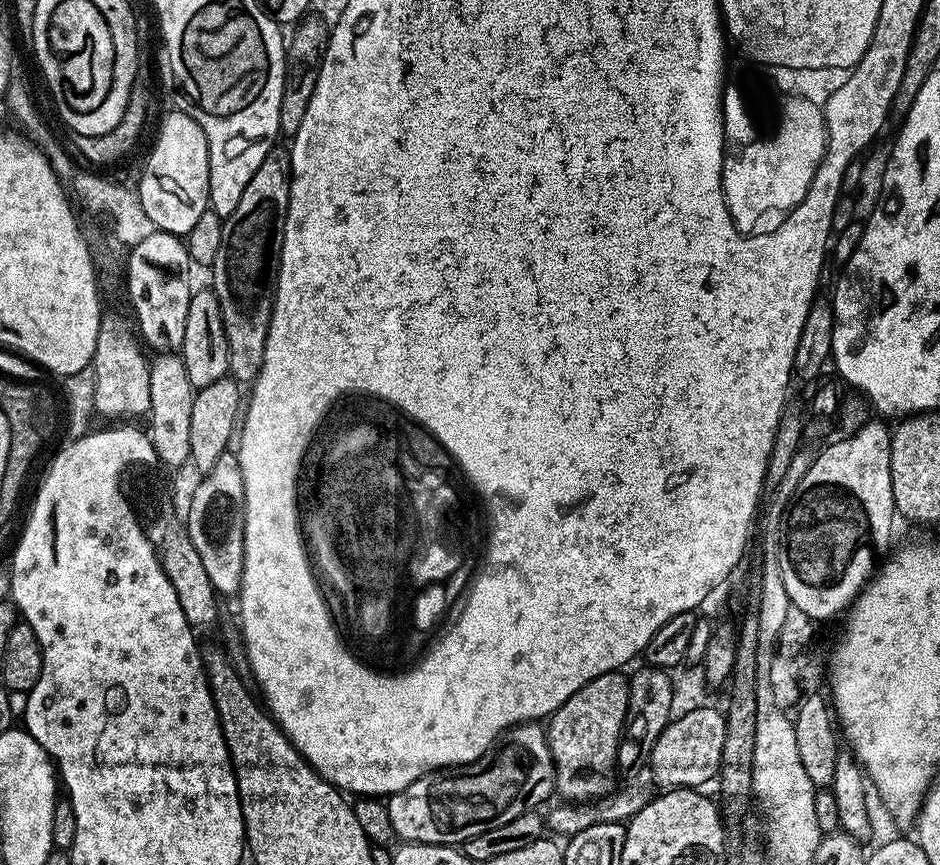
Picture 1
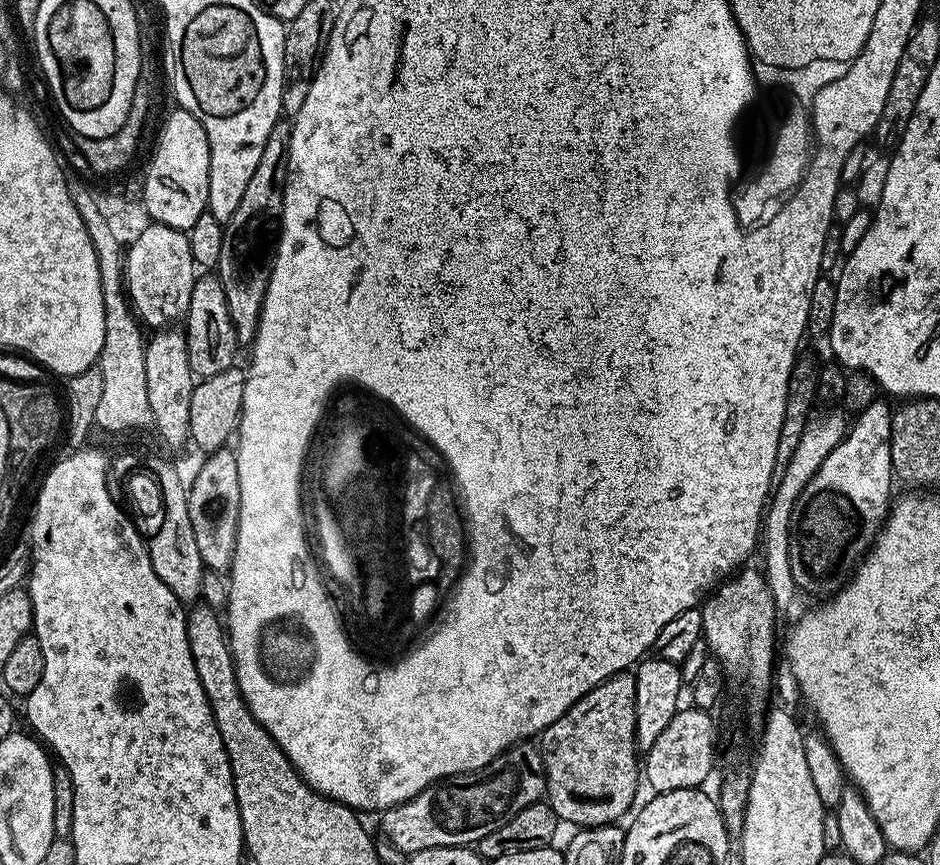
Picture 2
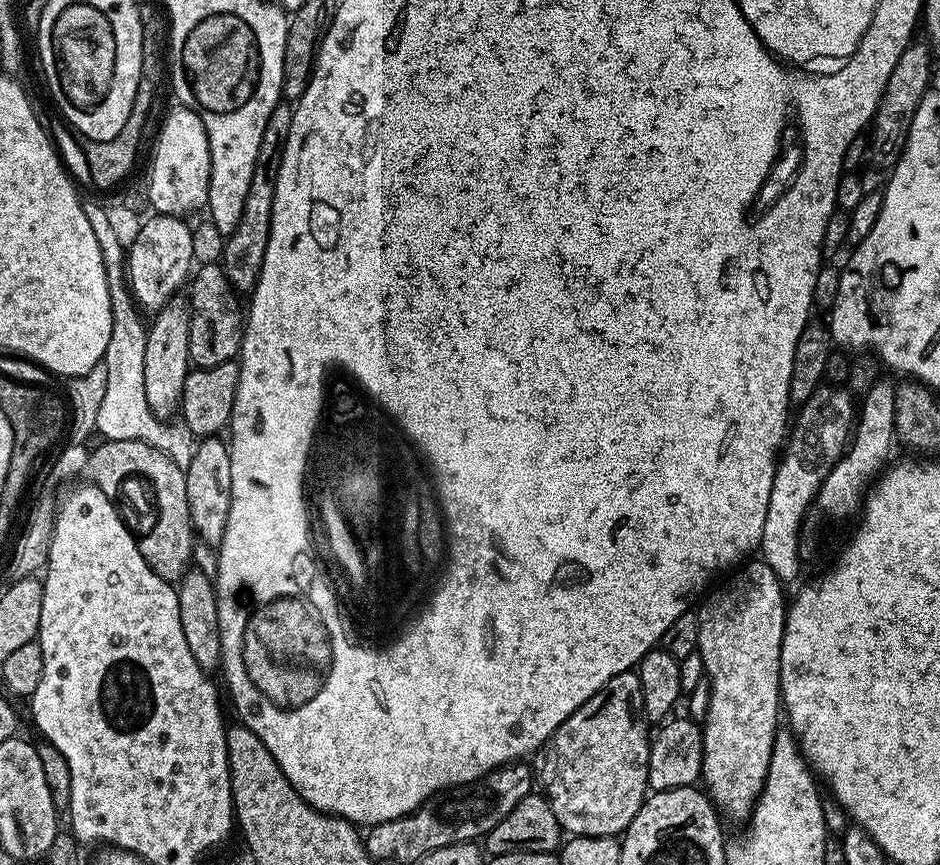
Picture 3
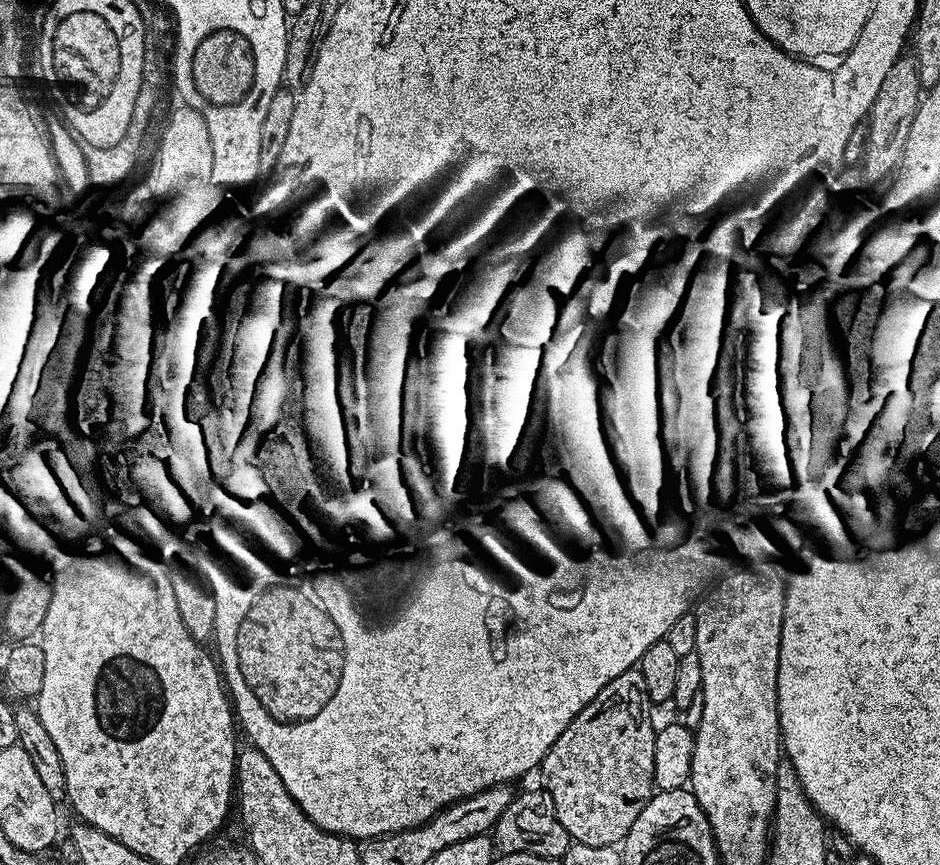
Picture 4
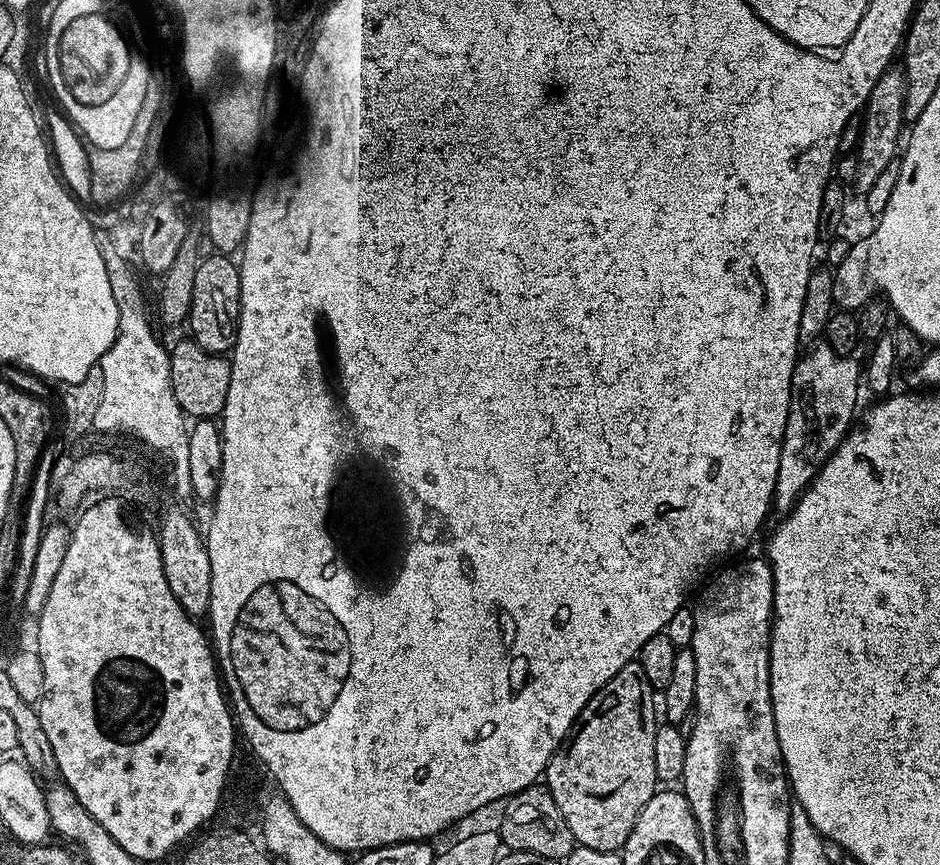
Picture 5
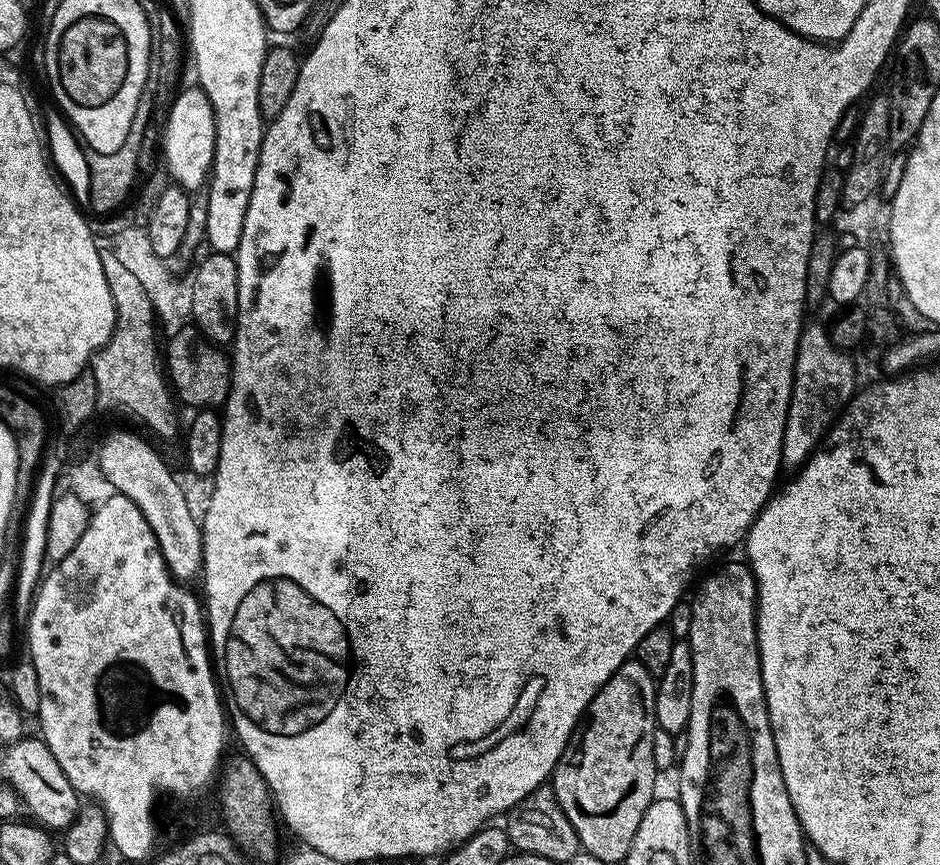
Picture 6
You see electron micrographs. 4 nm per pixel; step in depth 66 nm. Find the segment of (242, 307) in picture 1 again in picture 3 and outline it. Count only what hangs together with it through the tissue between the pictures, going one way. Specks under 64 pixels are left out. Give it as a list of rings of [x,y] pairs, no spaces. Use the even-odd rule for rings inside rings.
[[[281,102],[270,114],[266,130],[262,130],[262,146],[258,146],[258,158],[254,166],[254,178],[250,178],[250,194],[246,194],[246,206],[238,226],[224,241],[222,267],[226,278],[237,293],[248,294],[256,287],[262,262],[266,258],[266,246],[270,238],[270,222],[274,210],[274,190],[278,182],[278,170],[286,150],[286,138],[290,138],[293,105]]]

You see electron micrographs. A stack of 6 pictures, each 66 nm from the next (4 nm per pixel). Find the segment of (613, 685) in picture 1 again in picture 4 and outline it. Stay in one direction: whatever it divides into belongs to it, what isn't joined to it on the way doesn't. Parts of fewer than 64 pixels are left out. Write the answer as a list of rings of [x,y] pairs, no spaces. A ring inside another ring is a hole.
[[[631,668],[623,671],[571,720],[547,751],[540,767],[541,774],[546,776],[544,786],[551,794],[559,822],[566,827],[575,843],[598,847],[619,845],[638,814],[648,805],[656,788],[653,778],[656,724],[652,722],[650,710],[652,703],[640,670]]]

